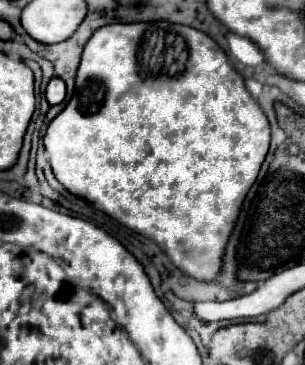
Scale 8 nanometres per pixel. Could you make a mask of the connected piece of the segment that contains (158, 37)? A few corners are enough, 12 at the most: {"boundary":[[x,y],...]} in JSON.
{"boundary":[[109,24],[55,178],[199,282],[269,122],[213,38]]}

